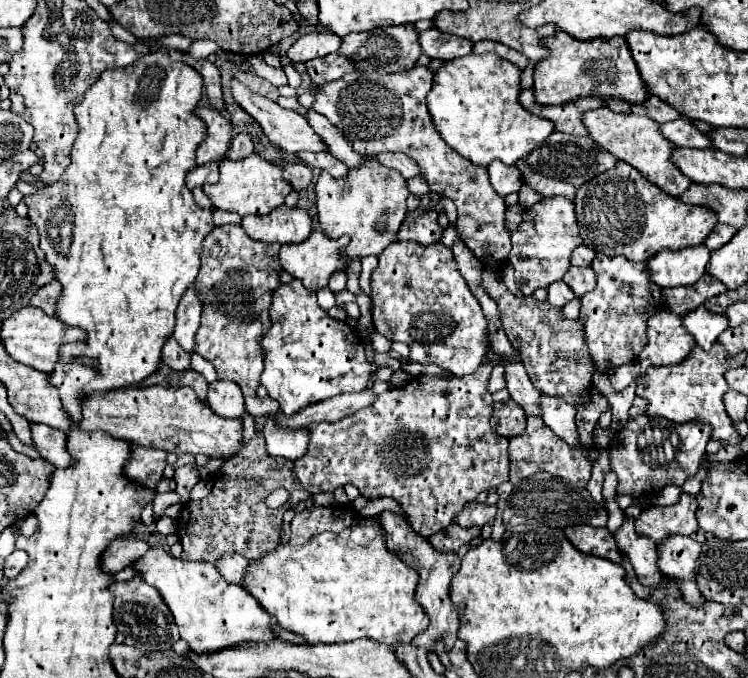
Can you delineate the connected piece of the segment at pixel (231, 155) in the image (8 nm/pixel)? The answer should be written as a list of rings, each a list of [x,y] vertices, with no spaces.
[[[238,133],[234,135],[232,143],[230,143],[230,149],[228,149],[228,159],[232,161],[240,161],[244,159],[246,155],[250,155],[254,151],[254,145],[252,145],[252,139],[248,133]]]

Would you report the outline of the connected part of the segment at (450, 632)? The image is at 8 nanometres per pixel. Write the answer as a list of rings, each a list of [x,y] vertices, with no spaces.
[[[382,511],[378,521],[386,531],[386,543],[388,543],[390,551],[402,553],[402,559],[406,563],[410,563],[420,575],[420,581],[418,581],[414,597],[422,605],[426,615],[430,617],[430,625],[422,635],[416,635],[416,639],[412,643],[416,647],[424,647],[428,653],[432,653],[436,641],[440,641],[440,643],[444,643],[444,649],[450,651],[454,641],[456,641],[456,633],[458,633],[458,609],[460,607],[454,607],[454,603],[450,601],[448,585],[450,585],[450,581],[454,577],[454,571],[458,571],[458,567],[460,567],[460,559],[456,557],[456,553],[442,555],[442,553],[434,551],[434,547],[430,547],[430,543],[426,539],[422,539],[412,527],[406,525],[406,521],[402,517],[398,517],[392,511]]]

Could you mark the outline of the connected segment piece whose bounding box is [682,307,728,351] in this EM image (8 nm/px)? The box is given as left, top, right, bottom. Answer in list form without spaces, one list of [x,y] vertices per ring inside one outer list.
[[[704,307],[682,315],[682,323],[704,351],[708,351],[718,335],[728,327],[728,319],[724,315],[714,315],[708,309],[704,311]]]

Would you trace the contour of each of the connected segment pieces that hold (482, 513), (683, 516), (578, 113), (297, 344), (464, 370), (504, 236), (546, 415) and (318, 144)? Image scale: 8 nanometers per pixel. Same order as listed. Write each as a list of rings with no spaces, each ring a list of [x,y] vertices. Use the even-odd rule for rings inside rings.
[[[470,501],[464,505],[464,509],[456,515],[456,523],[462,527],[472,527],[472,525],[486,525],[492,517],[496,515],[496,505],[486,505],[486,503],[476,503]]]
[[[682,493],[674,505],[652,505],[640,513],[636,519],[638,535],[654,539],[660,543],[668,535],[692,535],[698,529],[694,515],[694,497]]]
[[[524,89],[520,93],[520,103],[524,109],[528,109],[534,115],[554,121],[556,131],[572,133],[572,135],[588,133],[588,129],[582,125],[582,115],[584,115],[584,111],[602,107],[604,101],[606,101],[606,97],[587,97],[570,101],[570,103],[562,103],[562,105],[540,105],[534,99],[534,89]]]
[[[298,279],[280,283],[280,287],[272,291],[270,323],[268,333],[260,339],[264,349],[260,383],[268,389],[268,395],[280,403],[286,415],[294,415],[310,403],[368,387],[370,365],[358,333],[350,325],[332,319],[318,305],[316,293],[308,291]]]
[[[396,241],[386,247],[372,273],[372,315],[376,331],[406,343],[410,361],[422,365],[436,363],[454,375],[470,375],[488,353],[486,317],[456,269],[454,255],[442,243],[418,247]]]
[[[414,67],[410,71],[390,75],[354,71],[326,85],[312,85],[312,89],[320,89],[312,107],[328,117],[328,121],[350,139],[358,153],[378,155],[384,151],[400,151],[414,159],[430,189],[456,203],[456,225],[462,241],[478,257],[484,269],[500,275],[508,263],[512,247],[510,231],[504,221],[506,203],[494,191],[488,179],[488,169],[476,167],[468,159],[462,159],[456,151],[450,151],[446,141],[438,135],[426,107],[426,95],[432,89],[432,79],[434,73],[428,67]]]
[[[540,395],[540,411],[542,411],[542,421],[566,443],[574,445],[578,443],[578,433],[576,433],[576,423],[574,423],[574,407],[566,403],[562,397],[552,397],[552,395]]]
[[[232,79],[232,95],[244,107],[244,111],[248,115],[252,115],[260,123],[260,127],[266,133],[266,137],[270,139],[270,143],[274,147],[282,149],[284,153],[290,153],[290,155],[298,155],[300,151],[312,151],[312,153],[324,151],[324,153],[330,153],[330,149],[326,147],[326,143],[322,143],[322,139],[318,135],[314,135],[314,129],[310,127],[310,123],[302,115],[298,115],[296,111],[282,109],[278,103],[274,103],[274,101],[262,97],[262,95],[252,93],[238,79]]]

